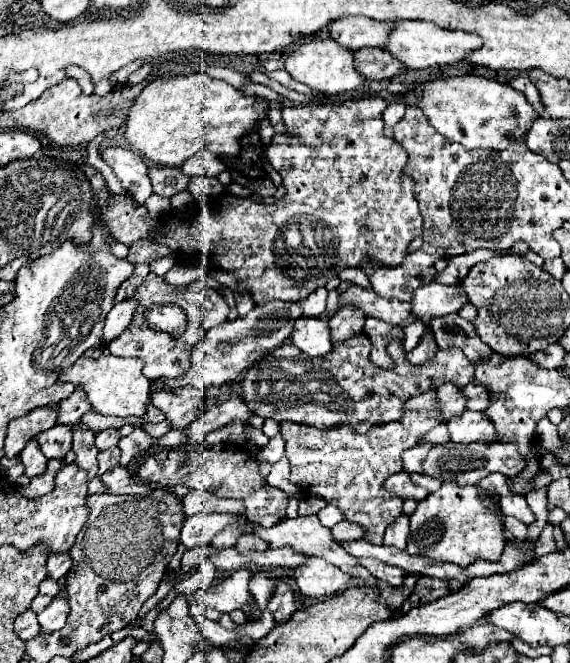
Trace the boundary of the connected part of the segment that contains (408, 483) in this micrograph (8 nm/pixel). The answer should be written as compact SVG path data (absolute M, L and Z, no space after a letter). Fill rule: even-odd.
M402 471L402 473L396 473L396 475L392 475L392 477L388 477L388 479L384 481L382 489L384 489L386 493L398 495L402 501L406 501L406 499L422 501L422 499L428 495L428 491L422 489L422 487L416 487L416 485L412 483L412 479L410 479L408 475L404 475L404 471Z

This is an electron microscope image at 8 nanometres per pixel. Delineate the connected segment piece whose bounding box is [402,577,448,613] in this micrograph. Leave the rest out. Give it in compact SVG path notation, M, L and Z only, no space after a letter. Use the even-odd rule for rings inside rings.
M422 577L420 583L416 583L416 589L412 591L412 595L404 601L402 613L408 613L414 605L436 601L436 599L444 597L446 593L448 593L448 583L446 581L432 579L432 577Z

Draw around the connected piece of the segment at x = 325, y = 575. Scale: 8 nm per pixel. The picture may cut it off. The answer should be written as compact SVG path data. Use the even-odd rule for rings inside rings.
M306 557L306 563L294 569L294 579L304 595L316 599L340 593L350 585L348 573L328 565L320 557Z

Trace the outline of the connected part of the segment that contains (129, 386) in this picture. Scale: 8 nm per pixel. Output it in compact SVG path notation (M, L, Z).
M104 355L100 359L80 357L68 371L60 373L60 381L74 383L82 387L92 409L100 415L114 417L142 417L146 413L146 403L150 397L150 379L142 375L144 361L140 359L122 359L114 355Z

